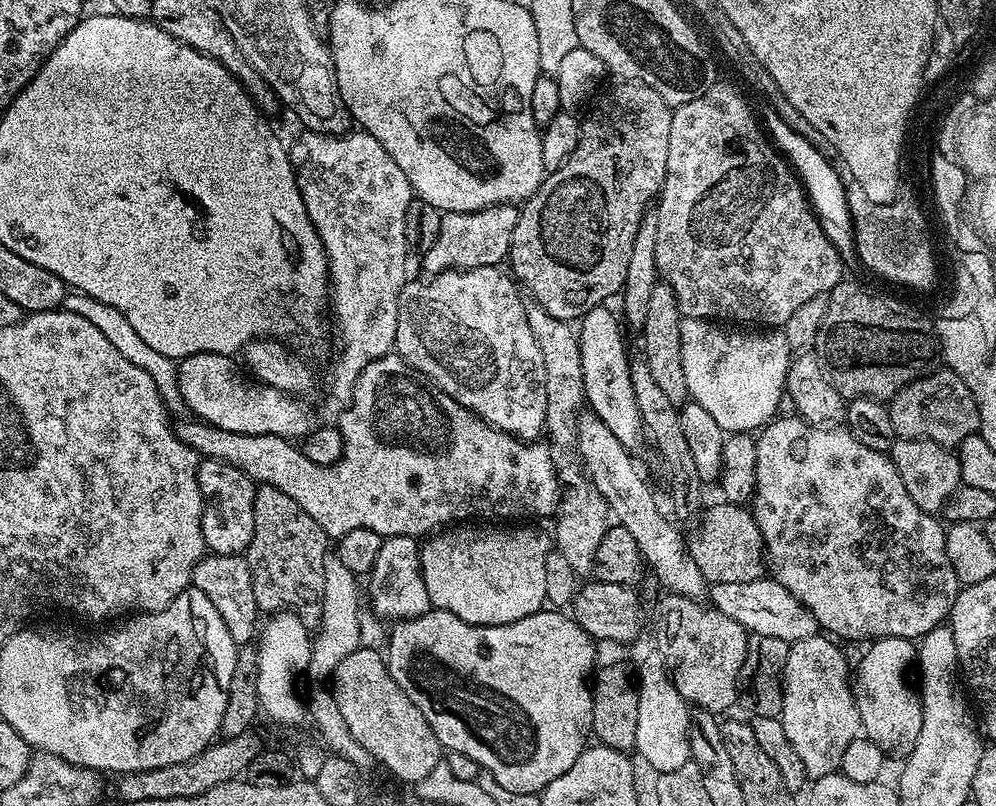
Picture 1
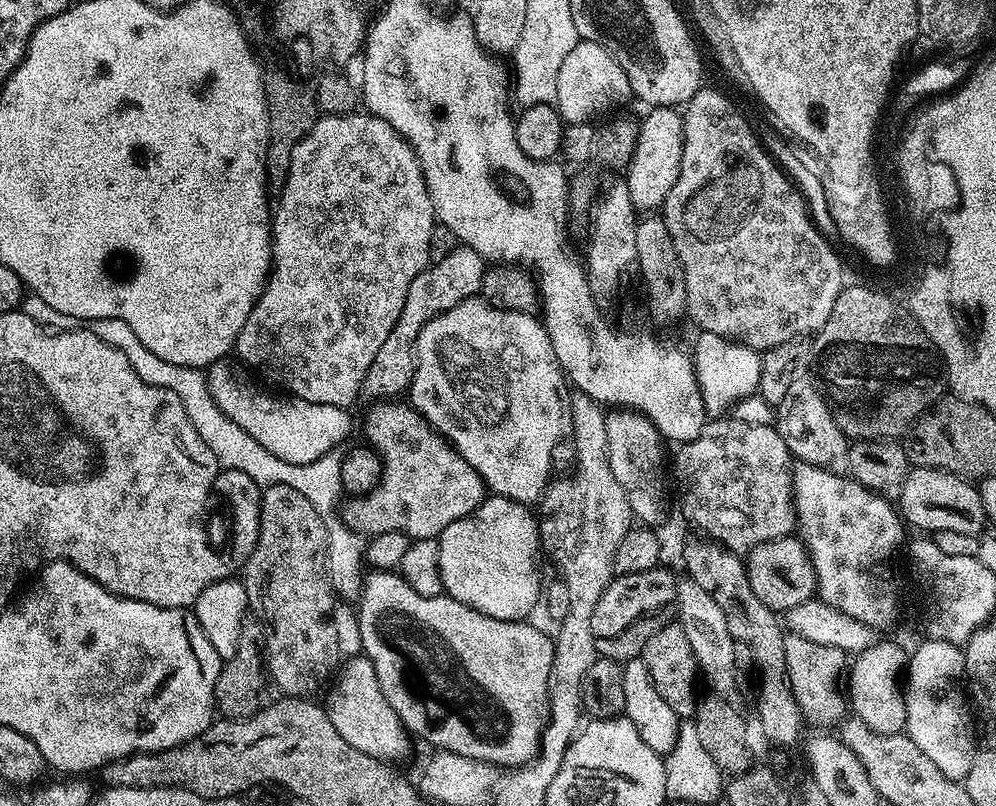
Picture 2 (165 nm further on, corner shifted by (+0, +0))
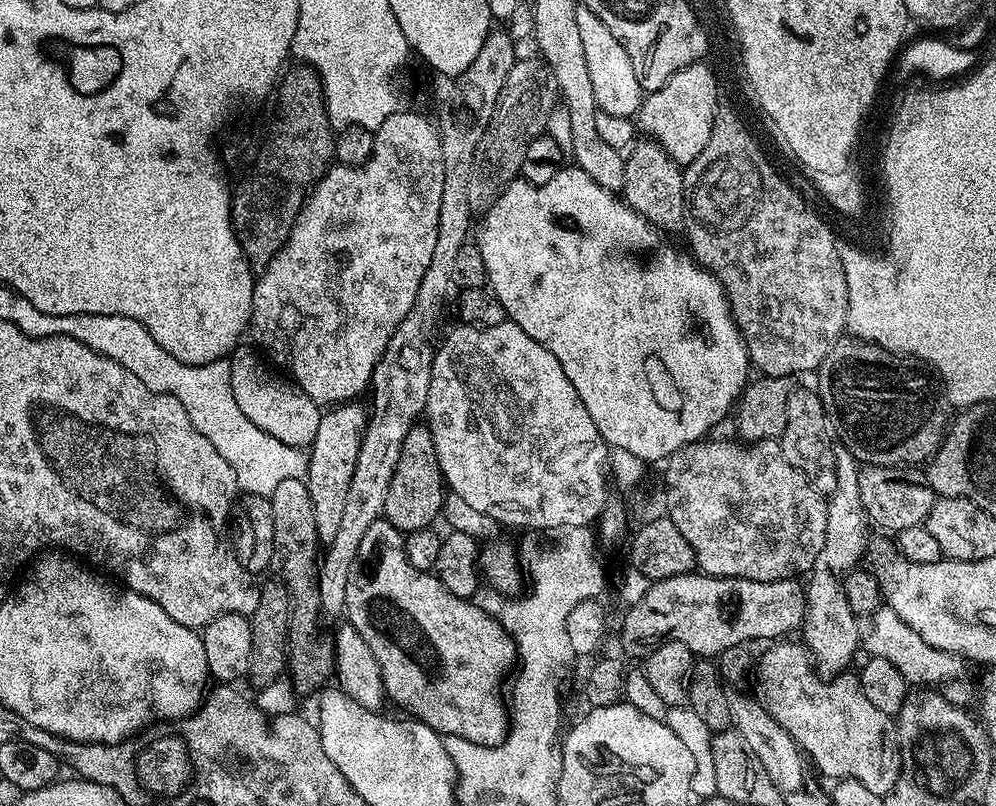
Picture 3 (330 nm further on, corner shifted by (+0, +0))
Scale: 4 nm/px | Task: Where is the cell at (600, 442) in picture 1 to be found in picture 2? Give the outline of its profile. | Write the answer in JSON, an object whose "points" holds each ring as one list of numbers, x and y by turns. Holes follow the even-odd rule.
{"points":[[684,578,676,586,676,608,678,620,690,642,690,650,696,659,699,675,709,684,711,691,718,696,734,697,736,692,736,649,738,644,732,639,726,616,719,609,714,598,702,590,691,579]]}

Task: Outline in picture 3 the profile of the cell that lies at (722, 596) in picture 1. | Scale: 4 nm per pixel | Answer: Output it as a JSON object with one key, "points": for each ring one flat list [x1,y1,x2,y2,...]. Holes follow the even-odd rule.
{"points":[[881,606,874,612,861,615,860,622,860,648,868,656,884,658,895,670,904,676,907,683,912,686,940,686,943,680,952,680,955,676,960,676,966,667,963,656,956,656,946,650,938,650,922,638,922,634,906,626,898,614,887,606]]}

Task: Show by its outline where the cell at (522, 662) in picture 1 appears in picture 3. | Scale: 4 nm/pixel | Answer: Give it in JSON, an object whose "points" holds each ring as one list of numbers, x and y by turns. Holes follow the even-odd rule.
{"points":[[383,518,376,520,362,537,362,544,358,546,356,561,350,566,350,578,346,582,346,602,344,603,344,612,346,613,347,623,352,624,358,634,362,634,362,640,366,646,370,646,370,652,380,666,380,672,385,681,385,691,389,697,398,704,402,704,407,710,409,717,420,720,426,726,433,728,441,736,464,737,470,741,478,741,480,744,494,745,504,740,508,734,508,725,510,723,510,710,506,705,506,700,500,697,500,686,498,681,502,678,502,673,510,666,510,661,515,661,515,641,501,626,499,619,495,615,487,616,478,605,472,604,471,599,455,596,443,582,439,575,432,572,423,572,414,566,410,566,410,558,406,558,404,553,405,533,399,532,392,523]]}

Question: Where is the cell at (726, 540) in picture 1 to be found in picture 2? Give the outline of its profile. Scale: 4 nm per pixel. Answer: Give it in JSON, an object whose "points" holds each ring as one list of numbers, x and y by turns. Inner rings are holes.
{"points":[[785,538,760,544,747,553,746,569,750,586,754,588,759,601,777,614,786,614,817,595,816,571,808,556,808,549,799,539]]}

